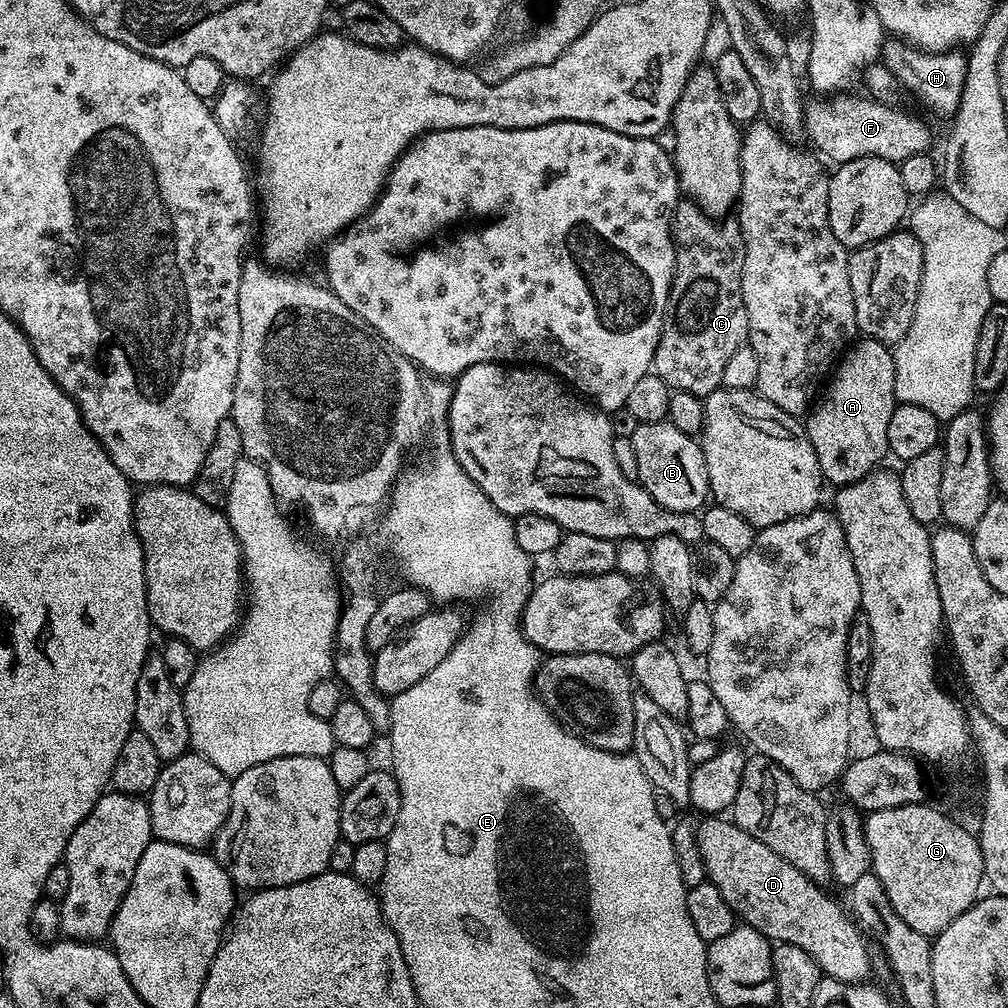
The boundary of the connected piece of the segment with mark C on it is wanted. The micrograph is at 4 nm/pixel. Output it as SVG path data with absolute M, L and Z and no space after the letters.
M680 202L677 203L672 218L672 242L676 245L676 270L672 273L668 311L652 359L652 368L672 390L707 398L711 392L721 387L722 370L726 370L726 362L733 356L734 350L742 347L748 338L746 306L742 302L744 239L735 219L728 218L721 222L707 216L696 204Z

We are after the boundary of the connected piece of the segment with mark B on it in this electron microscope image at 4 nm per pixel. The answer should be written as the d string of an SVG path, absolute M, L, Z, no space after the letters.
M656 421L653 424L641 423L638 430L634 430L631 441L638 458L638 483L661 507L677 513L699 513L705 507L710 496L708 471L704 449L695 435L683 433L672 423Z

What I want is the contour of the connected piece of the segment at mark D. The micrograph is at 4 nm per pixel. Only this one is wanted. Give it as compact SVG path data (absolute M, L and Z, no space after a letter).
M704 818L696 829L696 841L700 851L700 860L704 864L704 875L707 883L718 886L718 894L726 898L733 912L747 927L758 930L776 944L798 946L798 950L806 950L810 958L819 966L821 973L829 980L858 984L869 979L874 968L874 960L868 957L864 946L865 937L861 929L854 923L853 917L844 912L824 893L825 889L802 874L786 858L774 854L766 842L754 838L746 830L742 830L728 818Z

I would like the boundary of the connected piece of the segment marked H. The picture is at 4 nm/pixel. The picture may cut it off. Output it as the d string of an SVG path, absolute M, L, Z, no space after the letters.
M892 38L882 49L882 60L897 81L905 89L908 87L934 115L955 117L962 102L962 90L966 86L968 70L968 57L963 51L921 52L918 48Z

